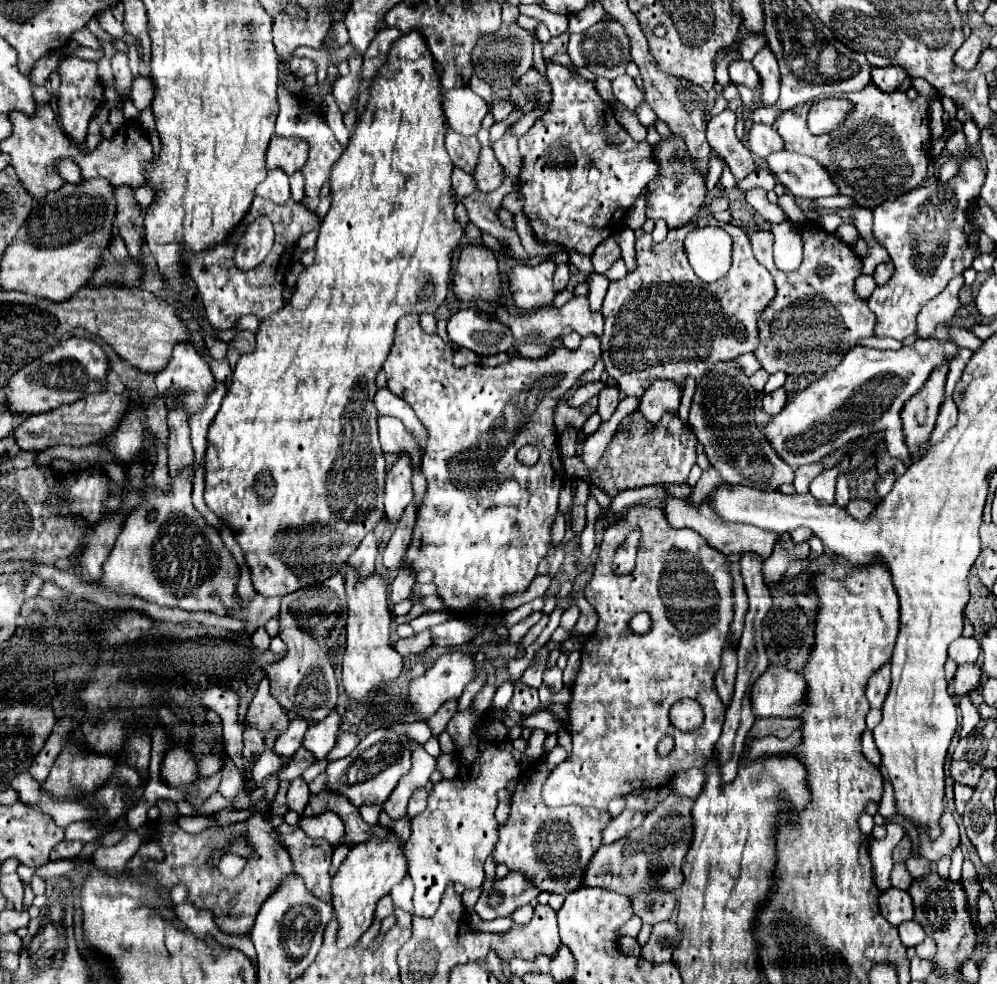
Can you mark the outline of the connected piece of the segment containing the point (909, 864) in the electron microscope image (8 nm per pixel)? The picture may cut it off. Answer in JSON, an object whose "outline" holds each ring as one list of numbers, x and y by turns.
{"outline":[[910,857,910,859,906,861,906,869,910,871,910,875,912,875,914,879,920,879,920,877,924,877,926,873,930,873,928,861,922,859,922,857]]}

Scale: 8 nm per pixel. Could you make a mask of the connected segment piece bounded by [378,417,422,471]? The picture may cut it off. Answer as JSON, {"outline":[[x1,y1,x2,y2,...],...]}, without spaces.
{"outline":[[378,417,378,431,380,431,380,443,384,453,392,453,396,457,408,455,412,459,414,471,420,471,422,461,422,449,416,443,416,437,404,427,404,423,396,417]]}

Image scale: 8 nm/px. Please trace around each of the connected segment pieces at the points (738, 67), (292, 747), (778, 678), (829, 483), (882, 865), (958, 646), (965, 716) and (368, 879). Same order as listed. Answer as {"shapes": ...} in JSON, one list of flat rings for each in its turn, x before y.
{"shapes":[[[732,61,728,67,728,75,730,75,730,81,736,85,744,85,748,89,760,87,758,73,754,71,750,61]],[[294,719,294,721,290,721,288,731,278,737,278,741,274,743,274,749,272,751,278,757,290,759,298,751,298,747,302,745,302,739,304,739,306,729,308,729,308,721,306,719]],[[770,665,752,685,750,705,756,717,796,717,804,709,804,677]],[[826,469,822,471,812,483,810,483,810,493,814,497,820,497,826,503,834,503,834,487,836,487,836,469]],[[888,821,888,835,884,839,870,841,870,857,874,867,874,881,878,889,890,887,890,871,892,871,892,849,904,837,904,829,898,823]],[[960,637,950,643,948,655,960,665,960,663,976,663,980,653,980,643,974,637]],[[962,697,958,705,960,705,960,711,962,711,962,729,960,729,958,737,964,739,964,735,968,735,978,725,980,715,978,715,978,711,974,709,974,705,972,705,972,701,968,697]],[[388,827,386,837,368,835,364,843,354,845,350,849,348,857,340,865,338,873,332,877,332,905,336,911,336,917,340,921,338,929,338,947,348,949,358,943,358,939,364,935,364,931,372,925,374,919,374,907,376,901,390,893,394,885,398,885,408,875,408,859,404,855,404,847,400,843,398,833]]]}

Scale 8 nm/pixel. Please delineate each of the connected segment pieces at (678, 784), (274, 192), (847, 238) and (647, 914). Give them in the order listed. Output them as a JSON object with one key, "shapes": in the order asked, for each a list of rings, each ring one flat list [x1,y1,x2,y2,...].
{"shapes":[[[690,769,690,771,678,773,672,781,674,781,674,789,680,795,696,799,698,793,702,793,702,787,706,783,706,775,704,775,704,769]],[[270,169,268,177,256,187,256,195,270,199,274,203,286,203,290,199,290,187,288,187,288,175,280,169]],[[842,223,838,229,836,229,836,237,840,237,844,243,848,243,848,245,852,245,854,241,856,241,856,231,854,231,854,227,850,225,850,223]],[[648,891,632,897,634,915,638,915,644,923,656,925,660,921,668,921,676,907,676,895,664,891]]]}

